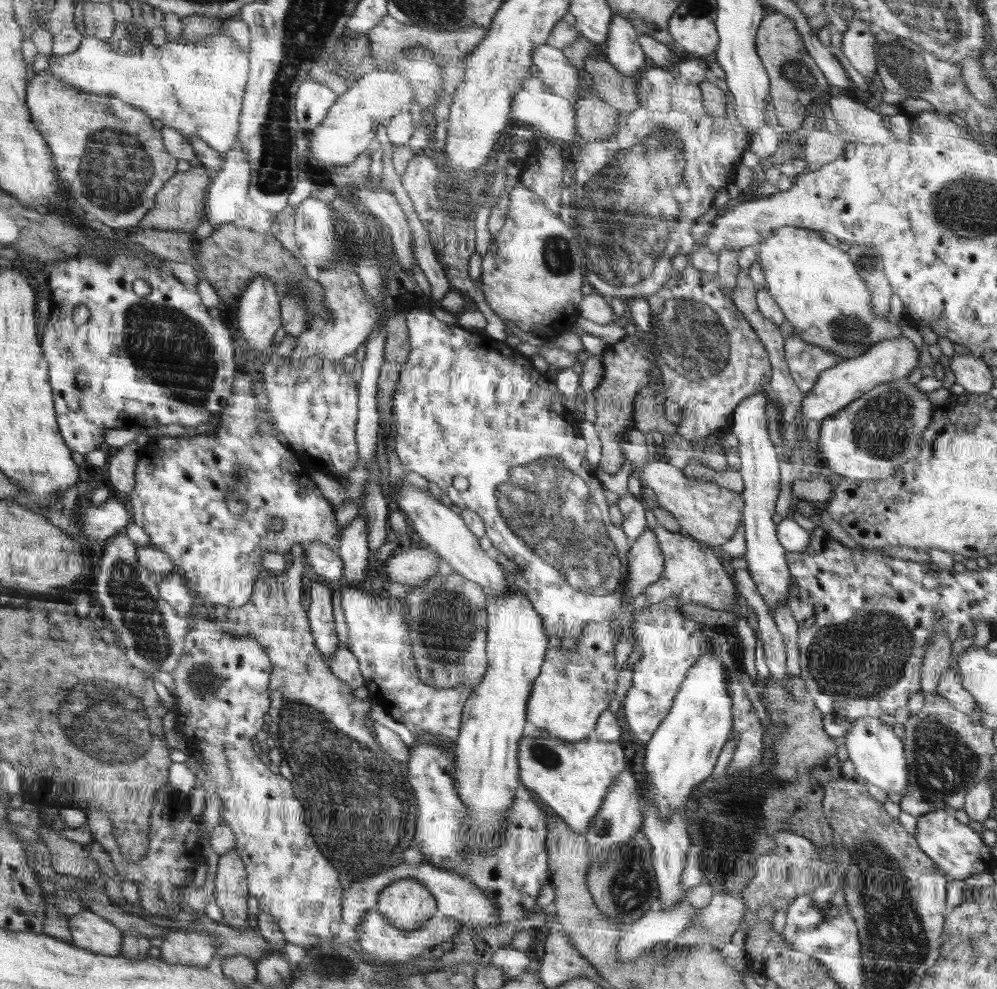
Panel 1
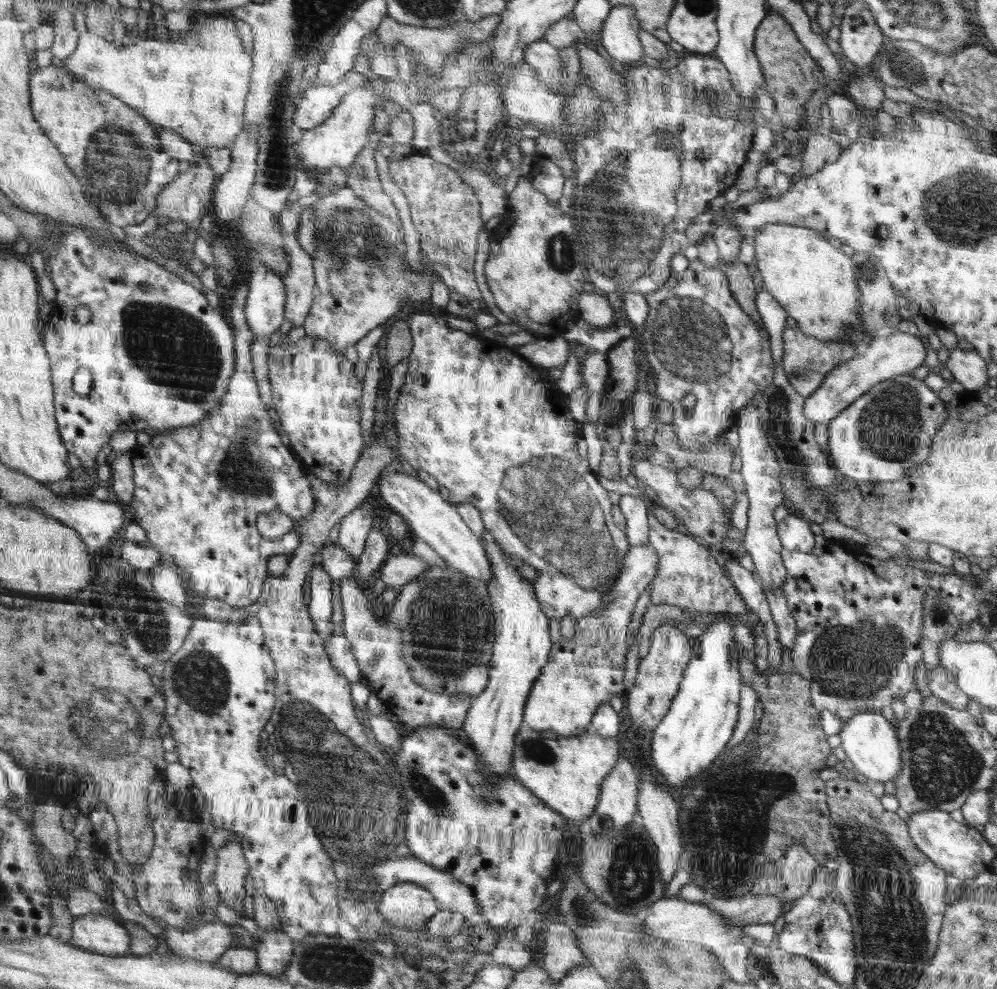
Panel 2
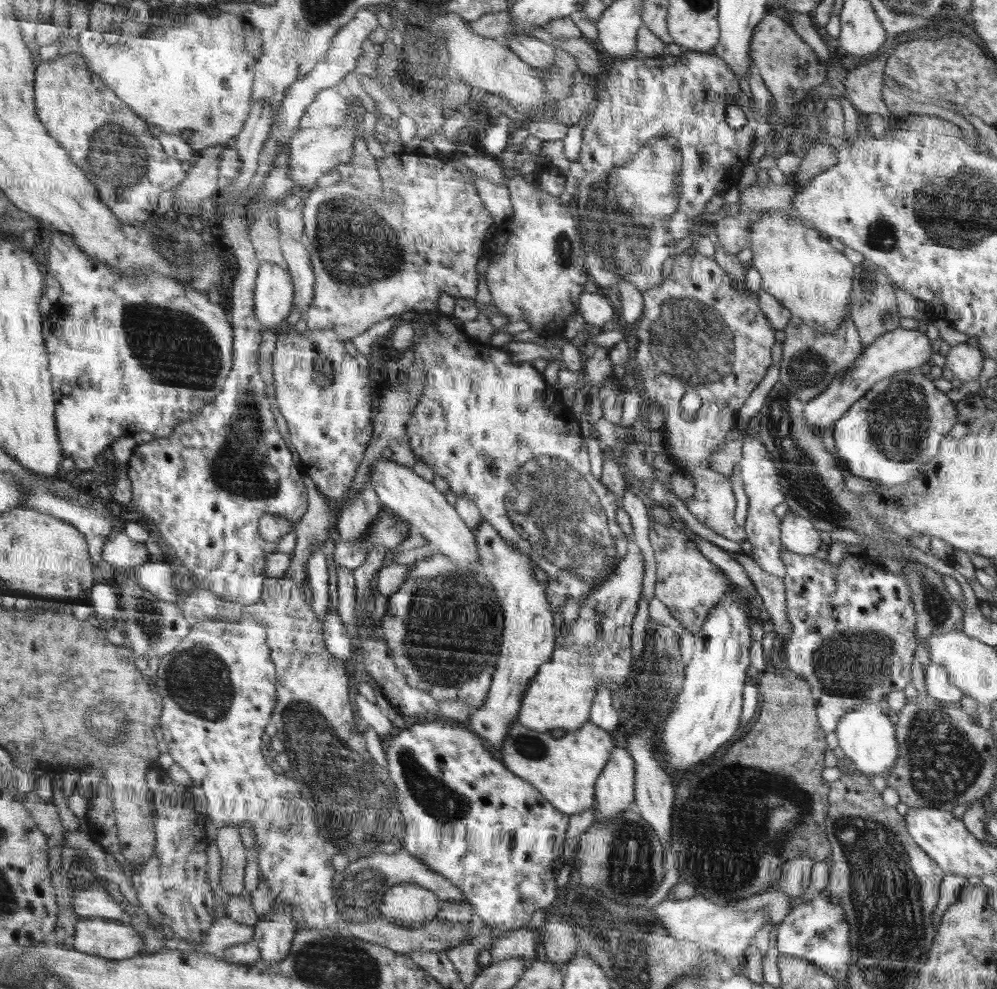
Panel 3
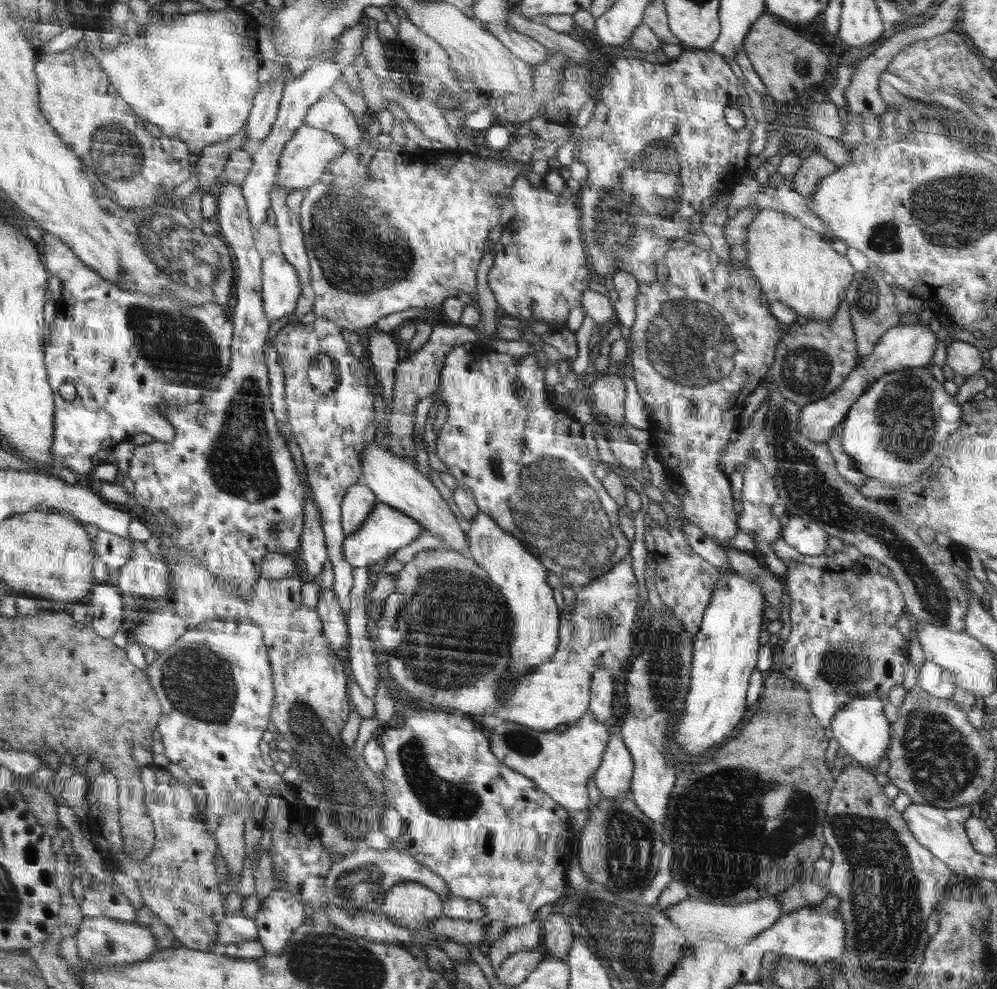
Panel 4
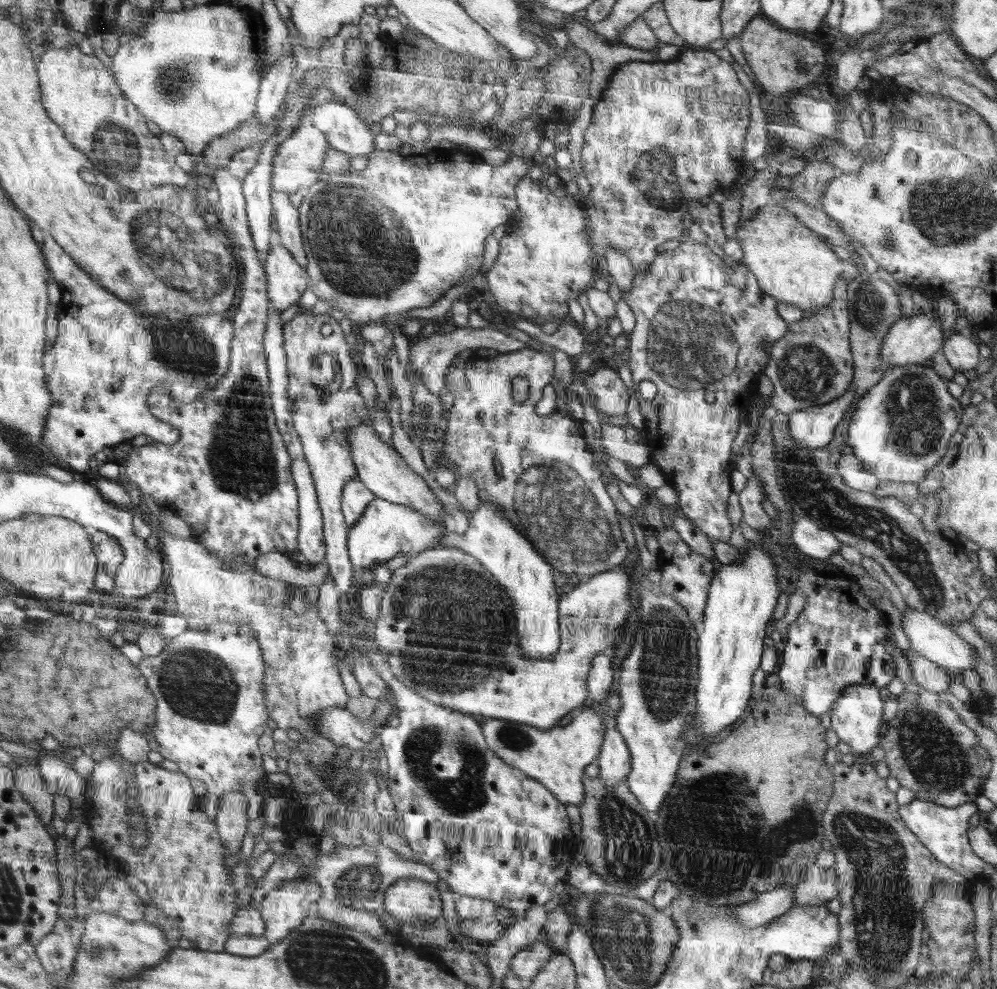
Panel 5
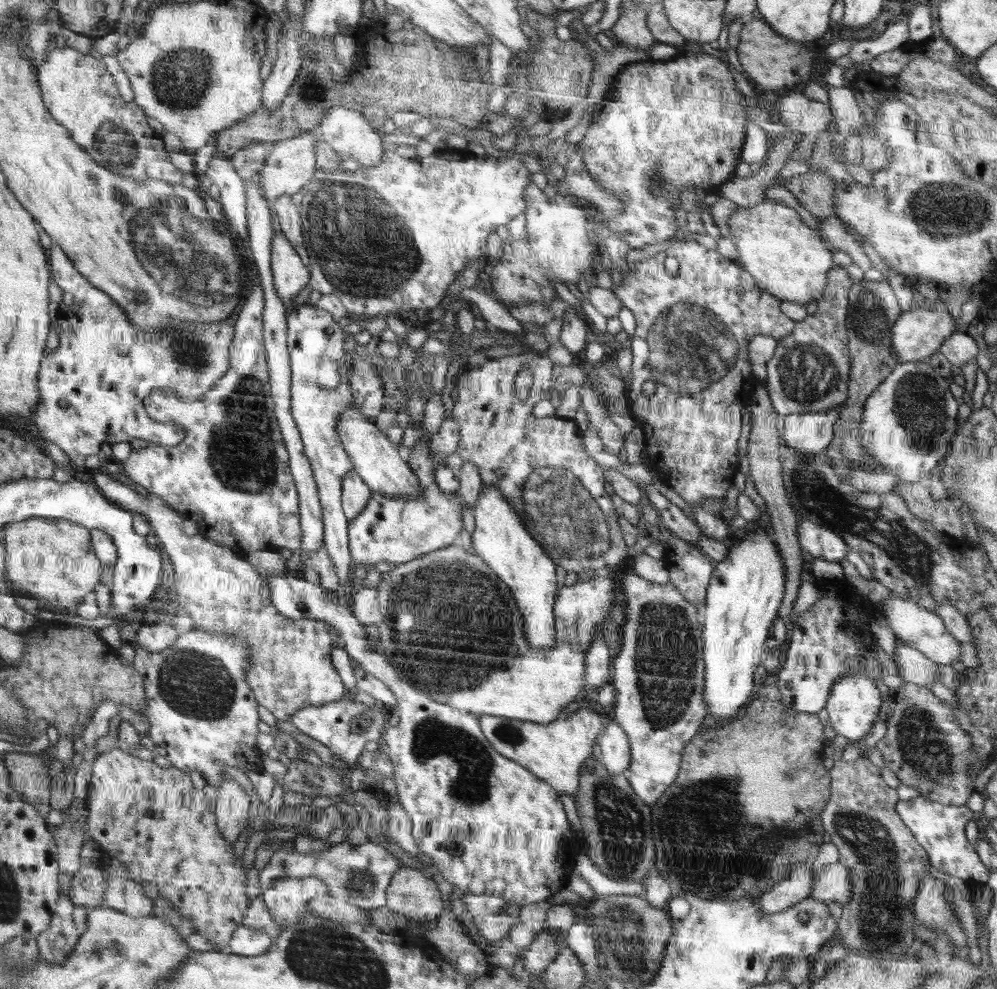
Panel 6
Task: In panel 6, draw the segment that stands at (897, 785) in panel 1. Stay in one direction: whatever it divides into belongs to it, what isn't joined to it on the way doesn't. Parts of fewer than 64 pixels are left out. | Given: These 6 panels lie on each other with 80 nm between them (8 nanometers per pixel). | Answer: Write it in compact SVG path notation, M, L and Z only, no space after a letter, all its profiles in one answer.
M848 673L832 686L831 698L828 700L826 710L829 714L830 725L835 732L843 736L850 743L859 743L863 747L868 729L878 720L878 712L882 705L880 691L866 675Z

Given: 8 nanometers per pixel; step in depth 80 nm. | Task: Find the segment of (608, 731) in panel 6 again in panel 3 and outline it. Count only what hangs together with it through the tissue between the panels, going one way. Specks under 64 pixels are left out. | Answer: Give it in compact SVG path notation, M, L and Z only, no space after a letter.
M622 747L612 752L610 762L597 780L598 811L594 824L606 824L626 809L634 807L635 762Z

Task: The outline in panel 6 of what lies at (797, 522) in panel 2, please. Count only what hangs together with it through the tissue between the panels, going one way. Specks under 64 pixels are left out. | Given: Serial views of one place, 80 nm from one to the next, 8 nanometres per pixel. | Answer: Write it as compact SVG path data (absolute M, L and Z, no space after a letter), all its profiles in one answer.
M801 521L797 533L799 545L809 558L839 562L850 550L847 542L839 534L810 521Z

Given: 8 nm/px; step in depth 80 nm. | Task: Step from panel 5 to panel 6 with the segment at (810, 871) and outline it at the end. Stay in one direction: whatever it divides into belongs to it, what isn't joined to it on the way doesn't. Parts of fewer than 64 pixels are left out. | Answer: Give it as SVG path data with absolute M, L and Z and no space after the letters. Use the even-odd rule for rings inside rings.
M832 863L822 867L815 867L815 881L808 897L821 900L826 904L836 902L844 906L849 903L853 882L851 870L843 864ZM818 869L818 871L816 871Z

